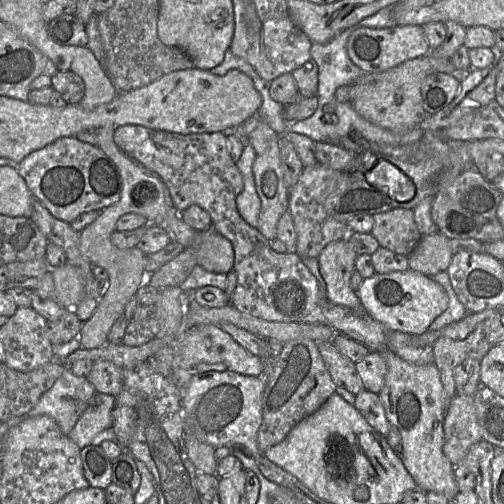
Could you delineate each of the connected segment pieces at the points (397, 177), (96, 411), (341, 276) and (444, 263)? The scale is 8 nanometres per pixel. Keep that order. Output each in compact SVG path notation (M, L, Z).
M386 159L378 160L366 175L369 183L399 202L409 201L416 194L412 179Z
M98 394L85 412L78 419L68 437L80 448L92 444L93 438L112 424L112 410L115 408L115 397Z
M346 237L326 245L317 259L328 300L351 310L363 311L358 294L350 284L357 257Z
M424 235L408 256L409 269L430 277L447 270L453 255L450 239L445 235Z

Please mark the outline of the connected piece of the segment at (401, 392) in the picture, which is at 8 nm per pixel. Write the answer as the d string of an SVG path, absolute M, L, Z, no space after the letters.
M389 349L380 354L387 364L385 384L379 395L390 424L385 437L389 446L402 460L419 490L455 498L460 490L454 477L455 466L443 453L445 394L436 364L417 365Z

